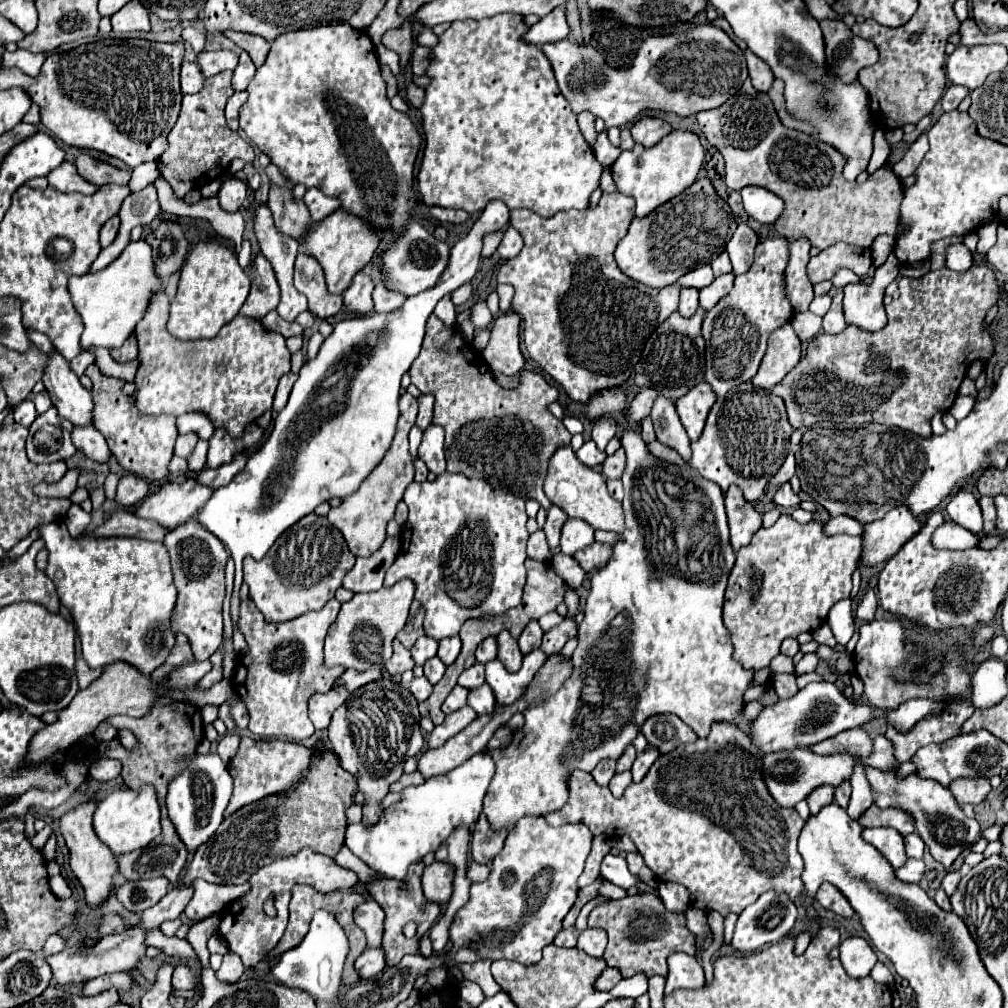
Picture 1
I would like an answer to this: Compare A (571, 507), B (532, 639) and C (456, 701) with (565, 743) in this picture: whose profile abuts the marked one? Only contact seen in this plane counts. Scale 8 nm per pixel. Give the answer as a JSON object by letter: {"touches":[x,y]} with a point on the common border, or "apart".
{"A":{"touches":[624,518]},"B":"apart","C":"apart"}

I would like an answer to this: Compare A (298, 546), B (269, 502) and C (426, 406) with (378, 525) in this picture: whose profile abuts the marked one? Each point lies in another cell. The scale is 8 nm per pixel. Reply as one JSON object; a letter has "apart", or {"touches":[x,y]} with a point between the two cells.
{"A":{"touches":[342,536]},"B":{"touches":[385,452]},"C":{"touches":[417,411]}}

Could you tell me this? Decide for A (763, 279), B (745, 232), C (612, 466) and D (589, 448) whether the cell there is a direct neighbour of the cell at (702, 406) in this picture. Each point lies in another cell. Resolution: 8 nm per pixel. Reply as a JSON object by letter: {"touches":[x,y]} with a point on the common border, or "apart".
{"A":{"touches":[710,388]},"B":"apart","C":"apart","D":"apart"}

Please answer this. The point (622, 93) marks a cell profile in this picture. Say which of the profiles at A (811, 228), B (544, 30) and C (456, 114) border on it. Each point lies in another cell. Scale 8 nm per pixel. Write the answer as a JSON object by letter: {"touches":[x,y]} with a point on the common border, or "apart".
{"A":{"touches":[721,104]},"B":{"touches":[553,42]},"C":{"touches":[556,81]}}

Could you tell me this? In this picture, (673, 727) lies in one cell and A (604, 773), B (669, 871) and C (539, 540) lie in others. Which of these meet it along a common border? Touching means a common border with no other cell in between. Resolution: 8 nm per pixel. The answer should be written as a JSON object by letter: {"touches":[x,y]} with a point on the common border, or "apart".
{"A":"apart","B":{"touches":[678,746]},"C":"apart"}

